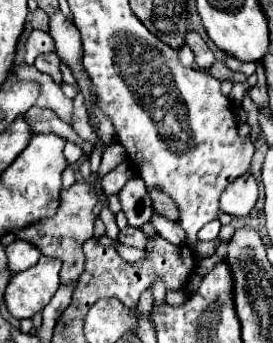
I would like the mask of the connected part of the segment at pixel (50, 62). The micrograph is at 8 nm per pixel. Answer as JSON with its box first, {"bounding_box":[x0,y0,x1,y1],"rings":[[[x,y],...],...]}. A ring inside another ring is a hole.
{"bounding_box":[35,53,61,83],"rings":[[[41,53],[37,59],[35,59],[35,67],[39,71],[45,71],[45,73],[51,73],[55,83],[61,83],[61,73],[59,73],[59,57],[53,53]]]}

